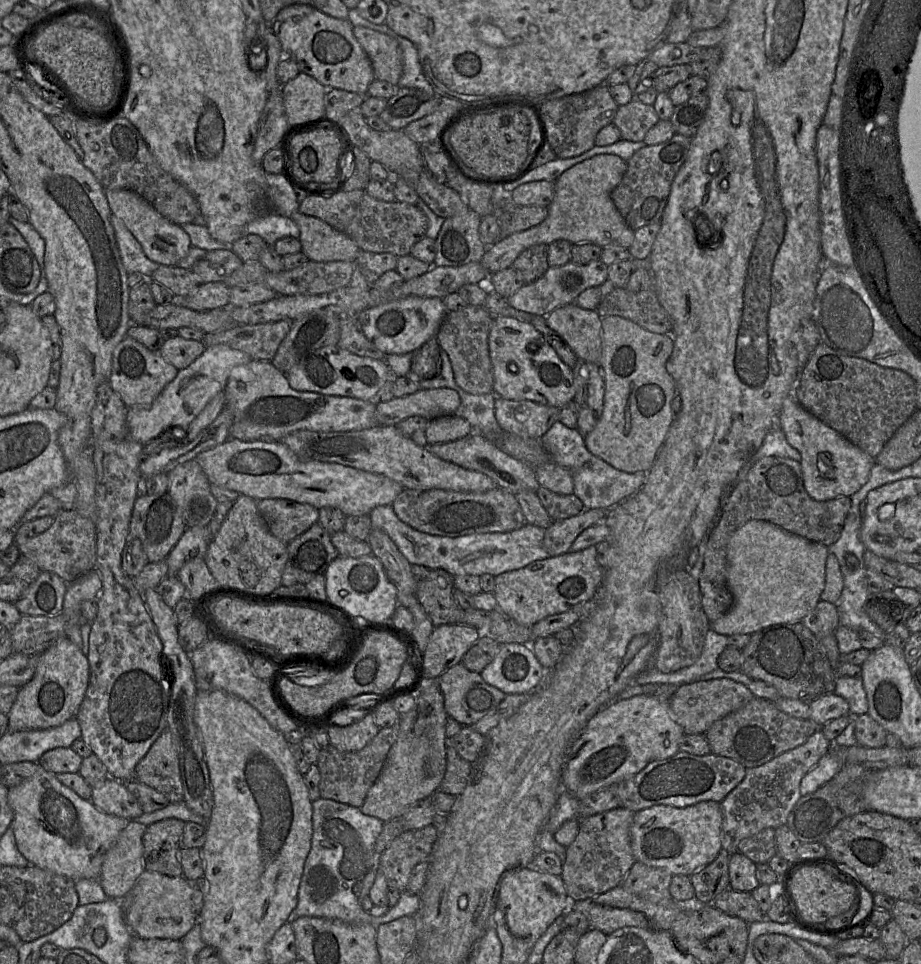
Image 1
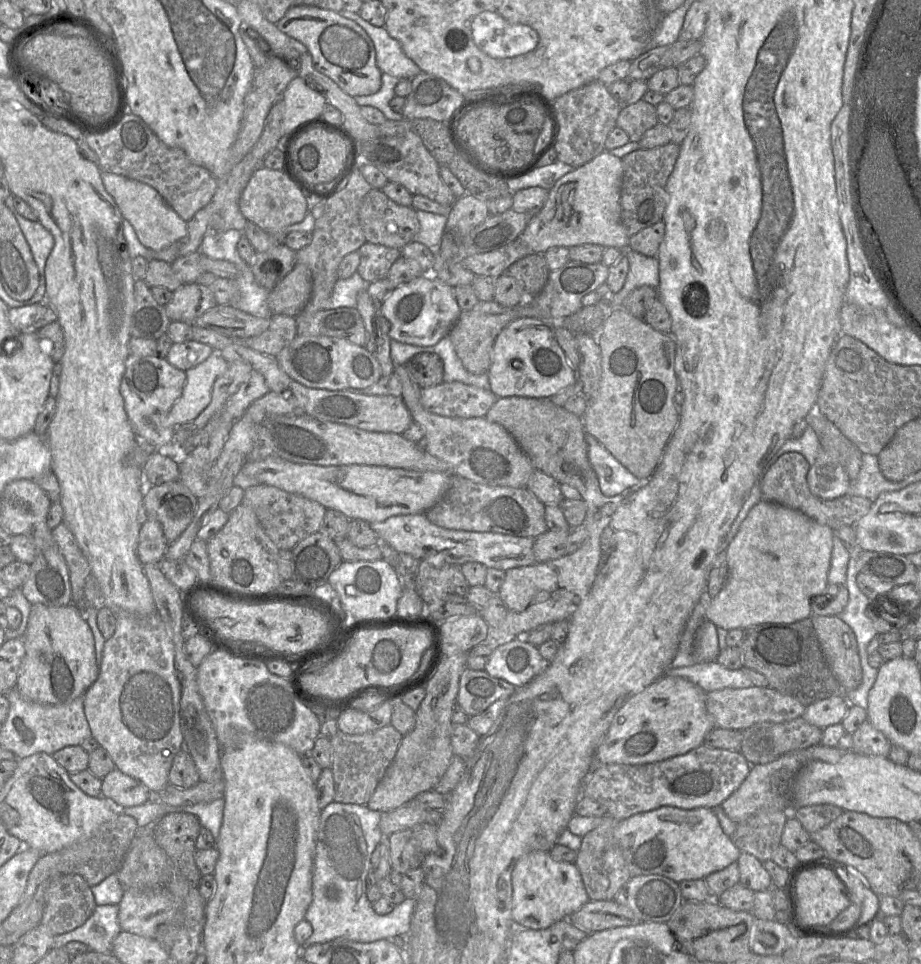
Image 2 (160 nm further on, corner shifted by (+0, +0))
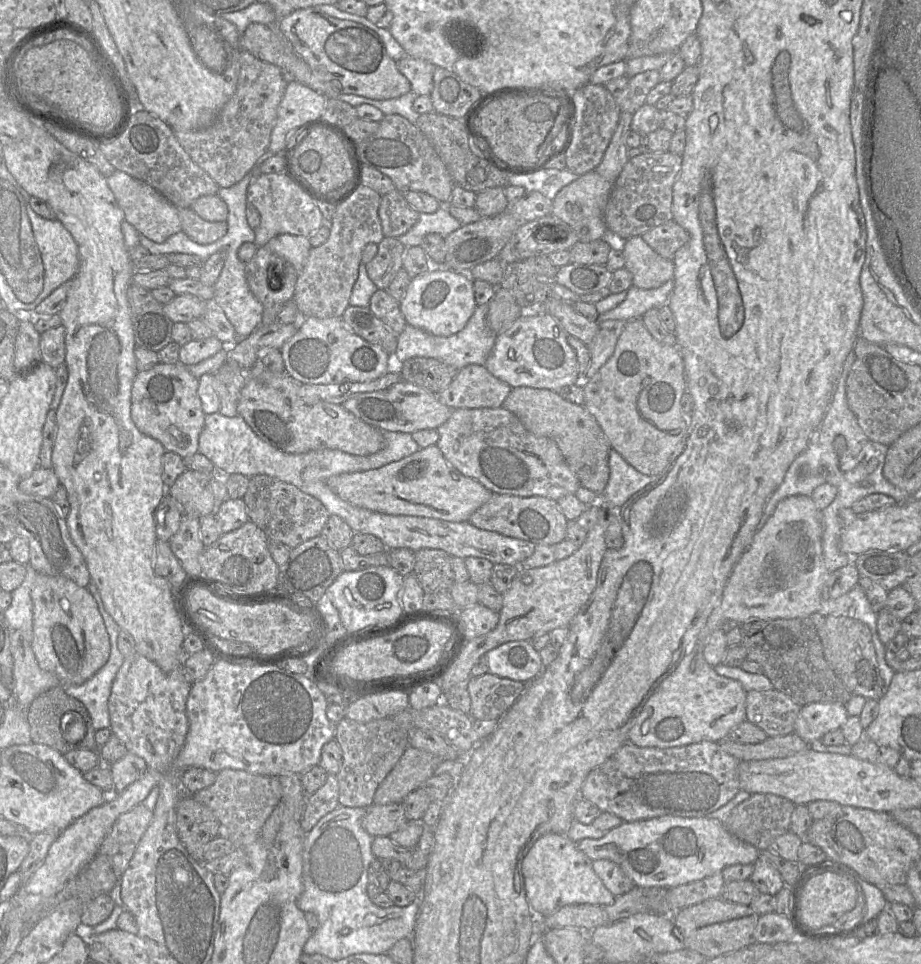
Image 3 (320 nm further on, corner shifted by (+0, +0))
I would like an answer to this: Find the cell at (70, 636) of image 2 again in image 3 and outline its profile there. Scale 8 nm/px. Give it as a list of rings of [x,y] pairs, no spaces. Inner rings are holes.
[[[37,573],[31,589],[33,638],[31,647],[42,670],[54,674],[63,687],[80,685],[107,662],[110,640],[97,603],[85,587],[64,576]]]

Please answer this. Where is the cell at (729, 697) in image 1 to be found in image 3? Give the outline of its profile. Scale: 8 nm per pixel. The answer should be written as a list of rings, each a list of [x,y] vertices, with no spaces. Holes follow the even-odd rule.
[[[751,690],[746,697],[746,721],[761,728],[768,737],[784,736],[794,732],[801,707],[777,690]]]

